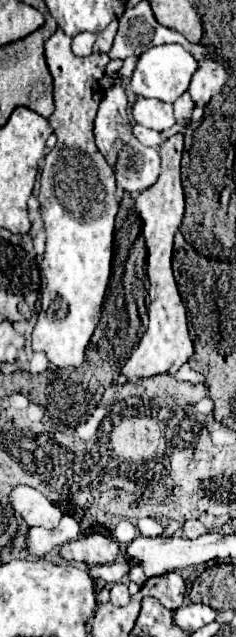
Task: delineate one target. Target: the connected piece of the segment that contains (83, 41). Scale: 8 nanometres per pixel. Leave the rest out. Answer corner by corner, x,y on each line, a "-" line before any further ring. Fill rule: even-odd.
82,32
82,34
74,36
72,52
76,56
90,56
92,46
94,46
94,40
96,40
96,34
92,34
92,32

